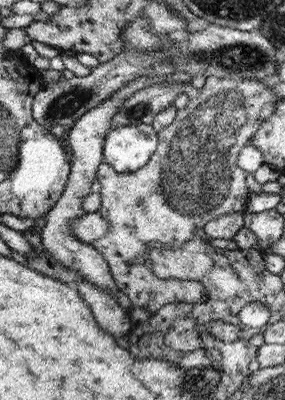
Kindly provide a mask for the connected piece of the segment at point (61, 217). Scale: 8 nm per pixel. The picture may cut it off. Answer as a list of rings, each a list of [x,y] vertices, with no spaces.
[[[174,72],[168,76],[138,76],[130,84],[126,84],[116,93],[107,97],[106,100],[98,104],[95,108],[86,112],[81,118],[75,121],[75,124],[67,130],[65,138],[65,146],[73,160],[71,161],[71,171],[69,178],[61,195],[61,198],[54,204],[54,207],[45,216],[46,225],[41,232],[42,249],[49,251],[64,267],[77,271],[82,279],[87,279],[102,291],[109,293],[117,293],[119,291],[118,283],[115,281],[114,275],[110,271],[107,258],[103,256],[89,243],[80,241],[71,230],[71,223],[87,214],[83,208],[83,199],[90,193],[90,186],[93,181],[97,180],[99,166],[103,161],[103,147],[106,143],[108,132],[111,131],[112,120],[119,110],[123,107],[126,100],[135,95],[141,89],[147,88],[154,83],[159,84],[162,81],[167,82],[189,82],[193,79],[193,75],[188,72]]]

